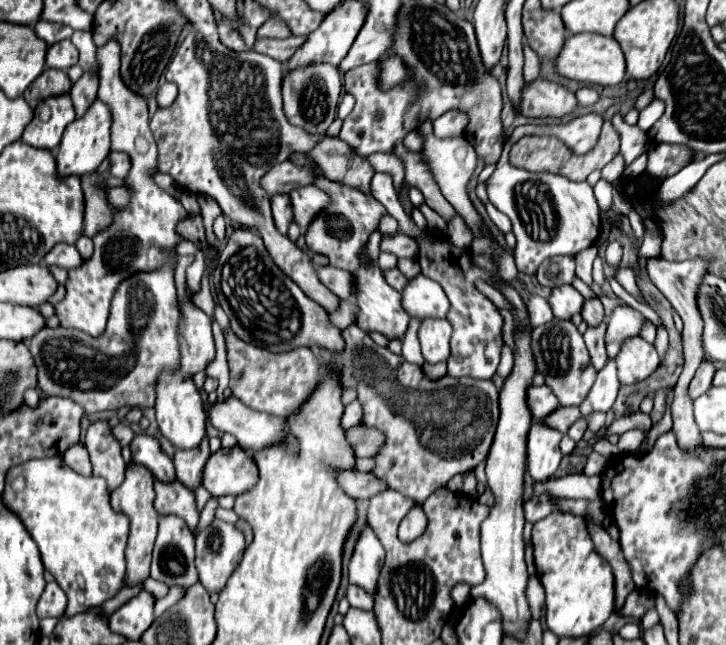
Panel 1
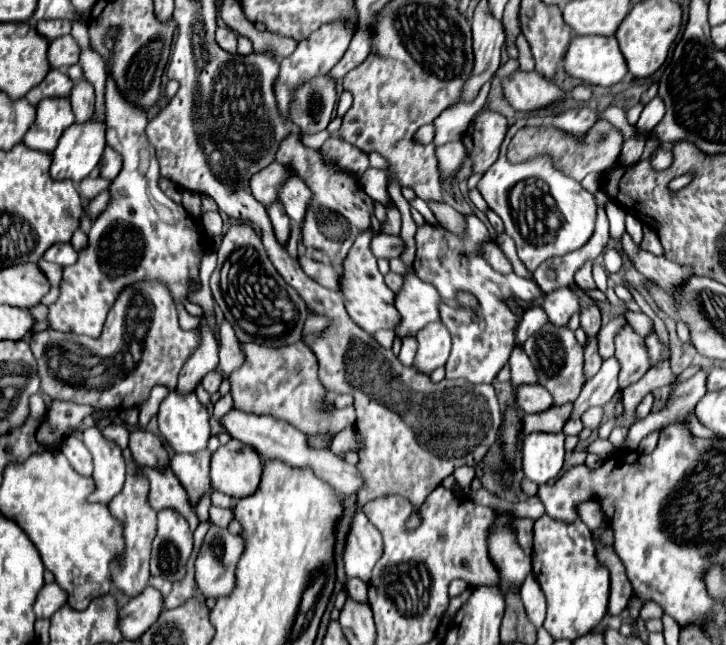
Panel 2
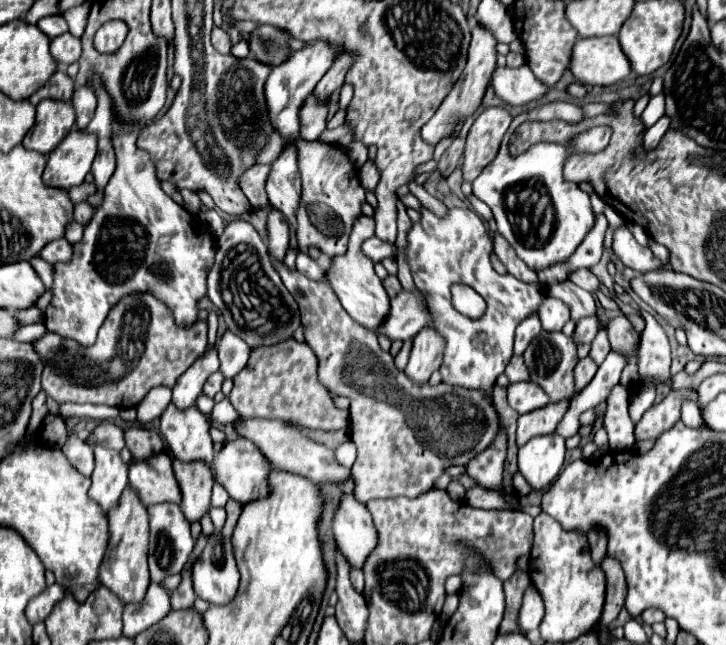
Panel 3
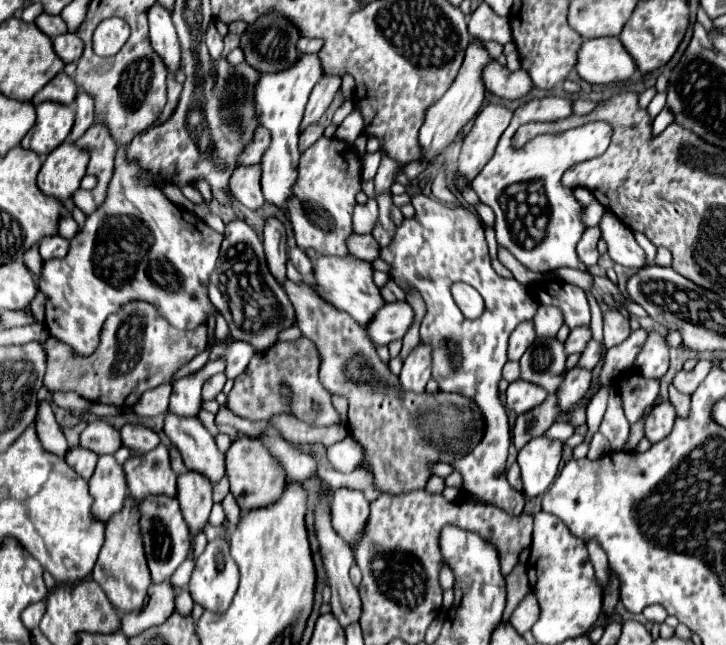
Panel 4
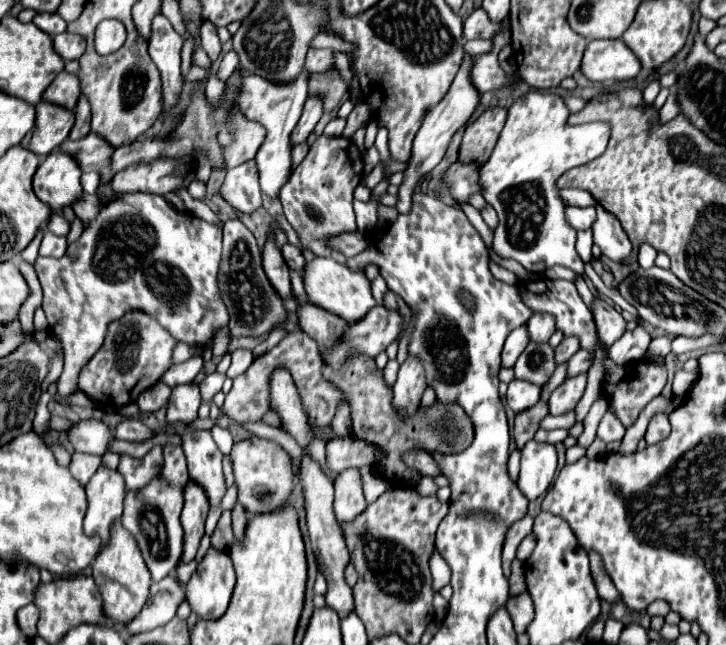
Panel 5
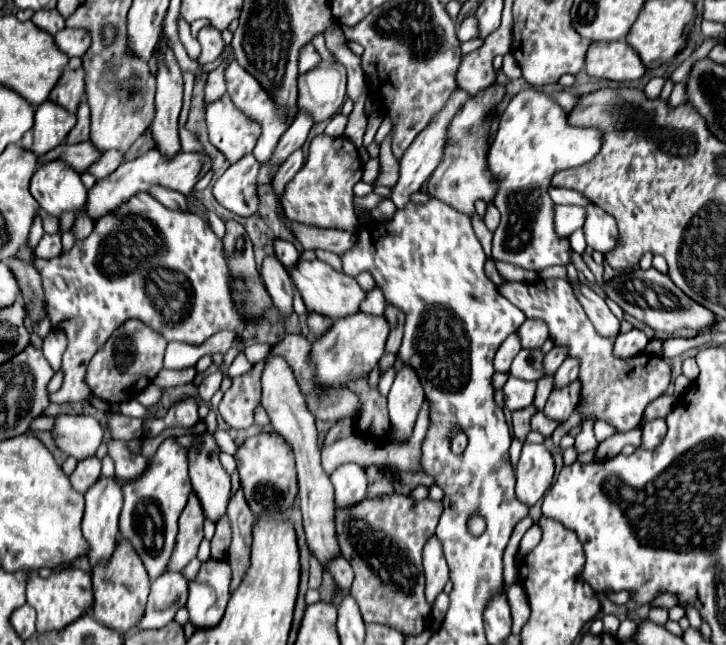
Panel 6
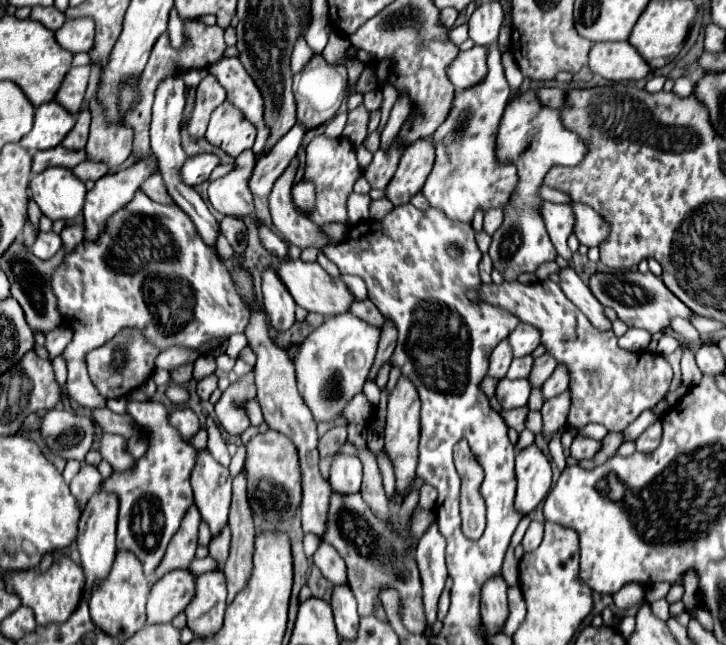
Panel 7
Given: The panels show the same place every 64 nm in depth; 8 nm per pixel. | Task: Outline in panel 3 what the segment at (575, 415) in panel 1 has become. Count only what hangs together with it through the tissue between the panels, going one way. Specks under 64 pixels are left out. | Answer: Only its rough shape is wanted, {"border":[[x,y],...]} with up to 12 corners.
{"border":[[568,400],[518,418],[518,446],[532,436],[552,434]]}

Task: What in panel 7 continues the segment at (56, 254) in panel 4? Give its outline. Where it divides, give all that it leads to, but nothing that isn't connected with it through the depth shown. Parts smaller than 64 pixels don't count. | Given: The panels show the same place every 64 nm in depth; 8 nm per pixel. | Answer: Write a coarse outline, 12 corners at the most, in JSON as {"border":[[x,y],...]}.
{"border":[[40,232],[32,252],[50,260],[60,250],[62,238],[56,232]]}

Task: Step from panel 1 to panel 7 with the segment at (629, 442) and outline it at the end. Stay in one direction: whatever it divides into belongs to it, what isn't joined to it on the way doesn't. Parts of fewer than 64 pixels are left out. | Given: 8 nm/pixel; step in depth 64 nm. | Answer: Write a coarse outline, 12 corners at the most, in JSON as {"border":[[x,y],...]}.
{"border":[[662,422],[650,424],[636,440],[638,452],[652,452],[662,438]]}

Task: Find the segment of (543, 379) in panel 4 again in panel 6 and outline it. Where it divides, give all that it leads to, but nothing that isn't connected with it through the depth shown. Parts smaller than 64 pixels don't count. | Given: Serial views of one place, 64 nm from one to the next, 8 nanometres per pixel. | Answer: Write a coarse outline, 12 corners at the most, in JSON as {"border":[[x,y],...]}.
{"border":[[522,350],[510,368],[520,380],[544,378],[546,352]]}

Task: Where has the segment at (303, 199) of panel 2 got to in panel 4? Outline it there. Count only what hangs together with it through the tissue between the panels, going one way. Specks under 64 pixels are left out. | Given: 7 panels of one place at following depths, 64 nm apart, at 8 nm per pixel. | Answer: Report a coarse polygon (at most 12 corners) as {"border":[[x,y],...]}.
{"border":[[318,54],[262,76],[254,102],[272,132],[262,192],[286,210],[296,182],[300,122],[324,74]]}

